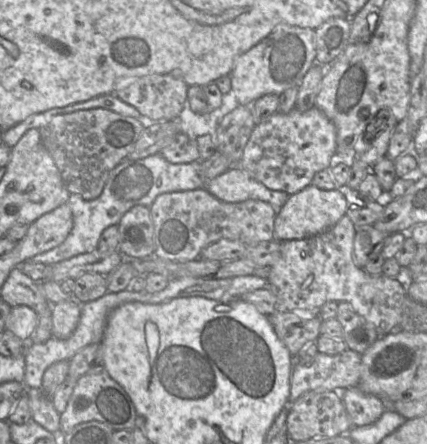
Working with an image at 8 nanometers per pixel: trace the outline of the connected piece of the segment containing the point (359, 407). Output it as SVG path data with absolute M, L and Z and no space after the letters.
M357 386L343 390L341 397L353 427L374 423L386 410L381 398L366 394Z

